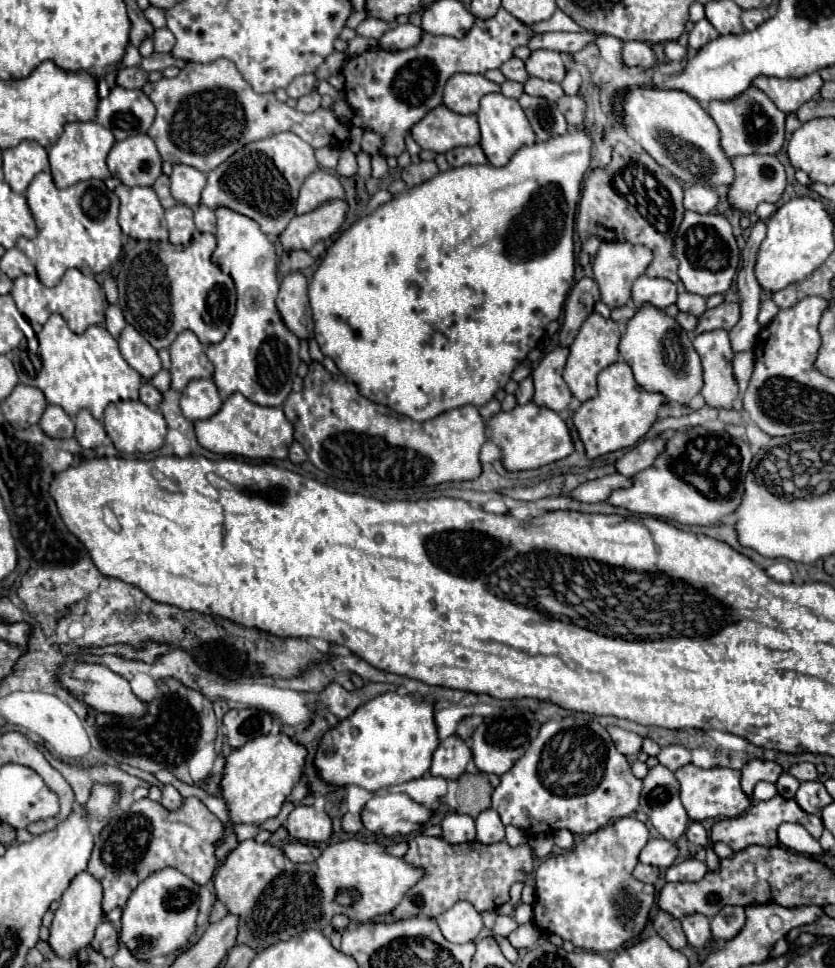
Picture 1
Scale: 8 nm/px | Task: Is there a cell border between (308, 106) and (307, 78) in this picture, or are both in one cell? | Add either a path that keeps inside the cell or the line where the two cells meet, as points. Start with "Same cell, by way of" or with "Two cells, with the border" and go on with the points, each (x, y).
Two cells, with the border (297, 100), (300, 97), (302, 97), (302, 95), (308, 94), (310, 93), (310, 91), (315, 90)

